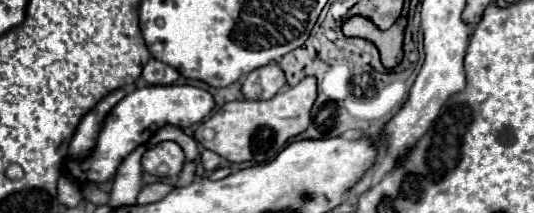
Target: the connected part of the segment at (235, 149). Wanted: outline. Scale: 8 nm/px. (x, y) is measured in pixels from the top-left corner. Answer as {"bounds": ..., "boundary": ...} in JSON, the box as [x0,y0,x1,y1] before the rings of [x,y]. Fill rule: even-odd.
{"bounds":[193,76,317,164],"boundary":[[[309,76],[301,80],[297,86],[289,86],[277,96],[263,102],[257,100],[227,102],[209,120],[199,124],[193,138],[203,148],[217,152],[229,162],[263,164],[273,160],[287,146],[287,140],[307,130],[311,122],[311,108],[315,98],[317,98],[317,78]]]}

